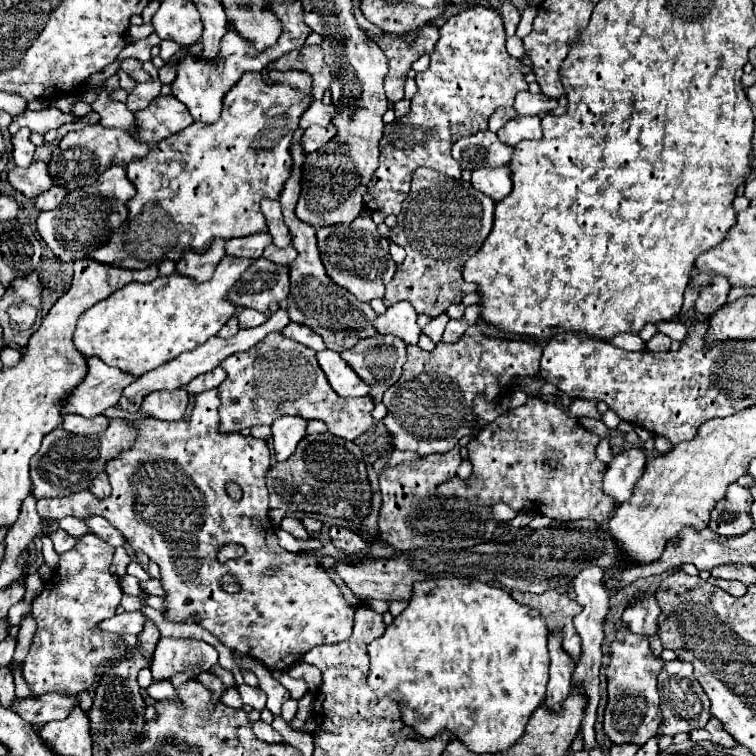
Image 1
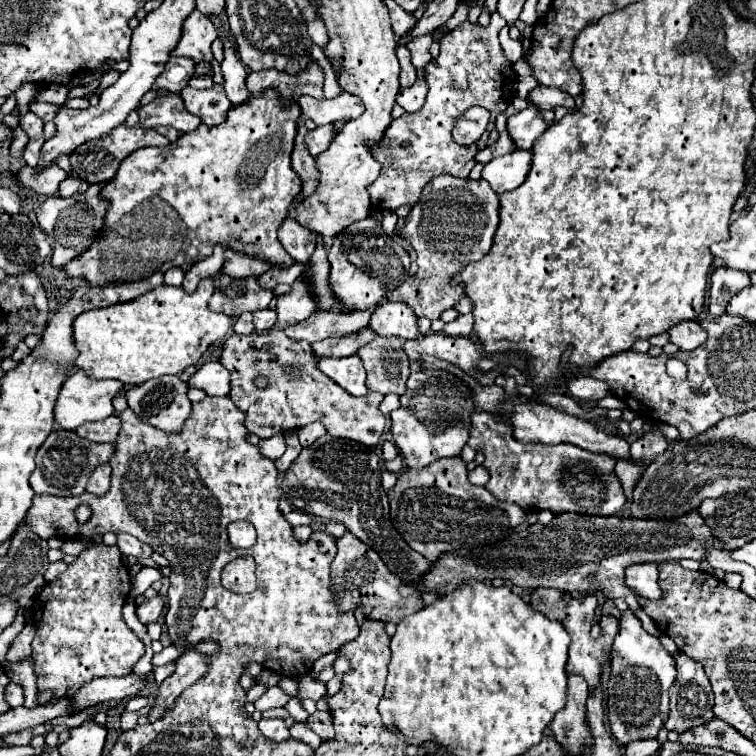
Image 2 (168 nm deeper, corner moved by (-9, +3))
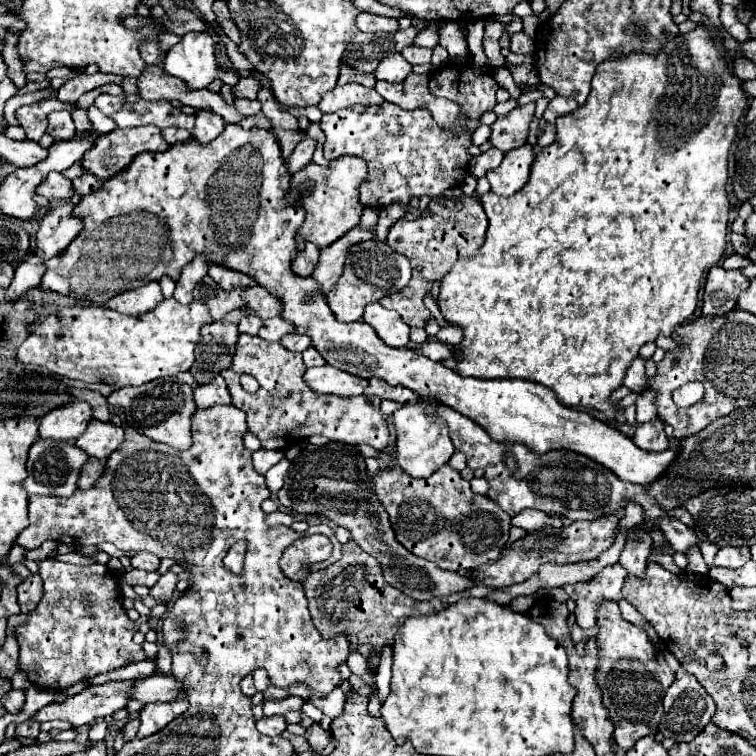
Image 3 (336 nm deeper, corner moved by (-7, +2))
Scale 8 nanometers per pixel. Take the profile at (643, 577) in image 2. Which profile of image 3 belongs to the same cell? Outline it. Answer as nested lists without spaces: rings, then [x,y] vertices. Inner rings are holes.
[[[640,528],[640,534],[634,534],[626,540],[626,546],[620,554],[620,564],[628,570],[628,574],[638,574],[642,576],[646,570],[646,558],[650,556],[650,546],[652,538],[648,532]]]

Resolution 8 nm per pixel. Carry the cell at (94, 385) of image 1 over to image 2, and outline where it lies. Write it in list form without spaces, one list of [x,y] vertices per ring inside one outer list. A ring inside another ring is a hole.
[[[78,369],[74,375],[70,375],[66,379],[66,383],[62,385],[62,391],[56,399],[56,407],[54,407],[56,425],[62,427],[62,429],[74,431],[84,421],[102,421],[102,419],[114,415],[112,399],[122,389],[124,389],[124,383],[118,381],[118,379],[94,379],[94,377],[88,377],[82,369]]]

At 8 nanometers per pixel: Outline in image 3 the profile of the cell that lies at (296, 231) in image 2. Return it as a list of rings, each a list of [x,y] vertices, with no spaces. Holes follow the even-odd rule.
[[[306,244],[306,250],[304,252],[298,252],[298,258],[292,262],[292,270],[294,270],[294,274],[298,274],[298,276],[312,276],[312,272],[316,270],[316,266],[318,266],[318,252],[320,252],[320,248],[318,246],[314,246],[314,244]]]

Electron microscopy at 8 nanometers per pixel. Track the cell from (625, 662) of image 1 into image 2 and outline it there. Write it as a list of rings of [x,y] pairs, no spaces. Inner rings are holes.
[[[624,611],[612,645],[612,673],[606,685],[610,729],[622,745],[640,739],[654,739],[658,735],[670,713],[668,689],[674,677],[674,657],[662,647],[658,637],[642,629],[642,623],[632,611]]]

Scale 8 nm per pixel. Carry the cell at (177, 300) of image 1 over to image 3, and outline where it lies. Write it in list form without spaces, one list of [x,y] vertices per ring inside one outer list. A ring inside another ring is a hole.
[[[174,298],[162,300],[150,314],[128,316],[104,306],[60,308],[40,322],[20,344],[18,360],[38,364],[50,372],[86,384],[104,382],[114,388],[140,386],[156,378],[176,376],[194,364],[194,348],[200,328],[212,324],[212,316],[202,302],[182,306]]]

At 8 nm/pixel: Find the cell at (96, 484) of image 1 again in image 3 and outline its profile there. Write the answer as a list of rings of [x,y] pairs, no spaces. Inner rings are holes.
[[[88,458],[80,470],[78,488],[88,490],[90,486],[94,486],[94,482],[102,476],[102,470],[104,470],[104,464],[98,458]]]

